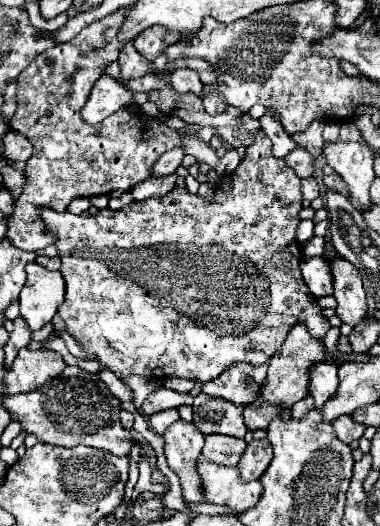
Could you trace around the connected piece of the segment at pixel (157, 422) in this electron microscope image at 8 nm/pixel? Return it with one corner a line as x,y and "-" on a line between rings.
172,408
172,410
162,410
162,412
156,412
156,414
150,416
150,426
152,426
152,430
154,430
156,434
164,434
164,430
166,430
172,422
176,422
176,420
180,420
180,414
178,414
176,408

